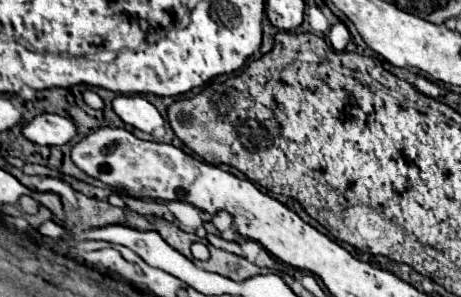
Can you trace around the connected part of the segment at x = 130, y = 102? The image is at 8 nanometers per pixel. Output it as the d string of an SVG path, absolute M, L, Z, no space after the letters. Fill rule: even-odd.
M116 96L112 100L112 110L124 124L130 124L148 134L164 126L164 118L160 116L160 112L142 96Z

